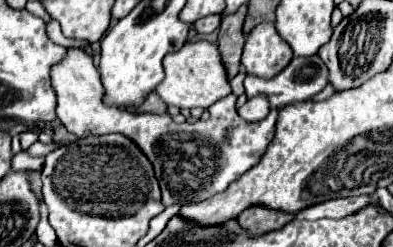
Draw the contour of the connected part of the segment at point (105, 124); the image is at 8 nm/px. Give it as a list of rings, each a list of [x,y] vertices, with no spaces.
[[[67,48],[63,62],[53,66],[51,82],[57,94],[57,118],[75,134],[85,138],[87,134],[123,134],[139,146],[149,158],[163,192],[163,206],[171,204],[197,204],[239,180],[247,170],[259,164],[269,142],[275,136],[277,108],[259,122],[245,122],[235,110],[235,98],[223,98],[209,108],[211,118],[195,124],[175,124],[169,114],[135,114],[125,108],[109,106],[103,102],[103,84],[93,60],[81,48]]]

